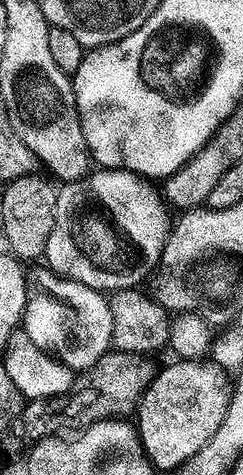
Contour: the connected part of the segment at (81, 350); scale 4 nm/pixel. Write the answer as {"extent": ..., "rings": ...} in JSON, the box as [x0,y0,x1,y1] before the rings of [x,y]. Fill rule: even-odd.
{"extent":[22,271,113,371],"rings":[[[44,271],[31,286],[24,309],[22,332],[30,335],[35,345],[58,358],[66,368],[73,371],[93,369],[113,348],[113,331],[112,306],[101,290],[57,277],[51,271]]]}

